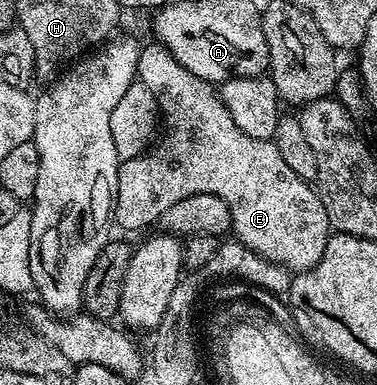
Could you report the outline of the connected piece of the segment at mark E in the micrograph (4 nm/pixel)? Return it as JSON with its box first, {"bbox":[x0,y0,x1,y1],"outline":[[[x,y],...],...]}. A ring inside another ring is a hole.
{"bbox":[112,44,331,270],"outline":[[[146,44],[141,50],[137,76],[147,91],[155,95],[163,132],[156,144],[140,157],[118,164],[112,220],[116,224],[118,221],[125,229],[141,229],[152,221],[153,224],[160,222],[163,211],[167,211],[167,207],[175,207],[175,203],[179,203],[179,199],[187,199],[187,195],[219,195],[233,216],[231,233],[236,240],[287,270],[313,269],[331,236],[327,211],[316,188],[310,182],[299,179],[299,175],[287,167],[273,141],[260,141],[251,139],[251,135],[243,135],[221,102],[220,92],[210,82],[199,79],[199,75],[191,75],[191,71],[187,71],[187,67],[183,67],[165,45],[152,44]]]}

